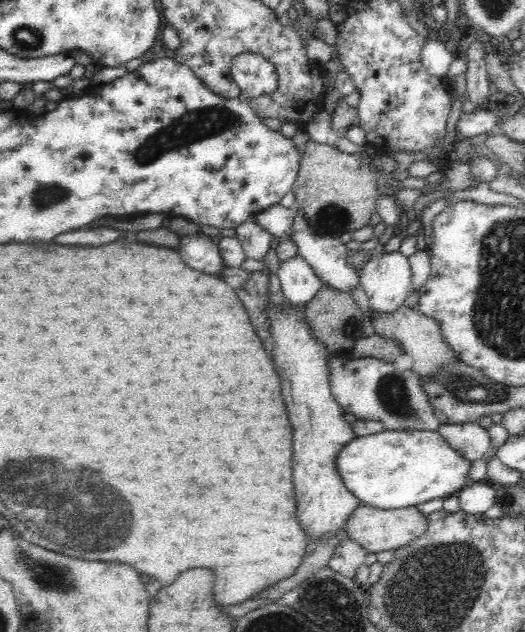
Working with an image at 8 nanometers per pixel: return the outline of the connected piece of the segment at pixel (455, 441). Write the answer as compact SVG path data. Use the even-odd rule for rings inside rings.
M465 423L465 425L441 425L438 433L460 457L473 464L490 450L486 431L478 423Z

